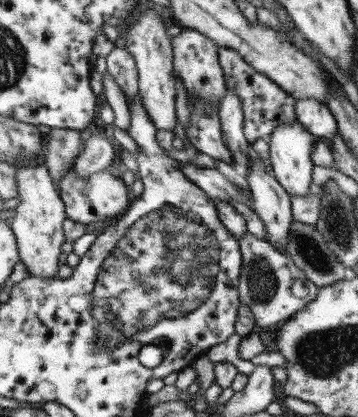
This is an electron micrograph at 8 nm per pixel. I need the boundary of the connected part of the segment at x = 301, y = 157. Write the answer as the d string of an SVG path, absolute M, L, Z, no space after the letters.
M295 121L279 125L268 142L270 144L271 167L276 180L286 188L291 197L292 195L309 195L311 188L314 187L312 183L312 169L314 169L312 150L316 142L315 135L301 123Z

